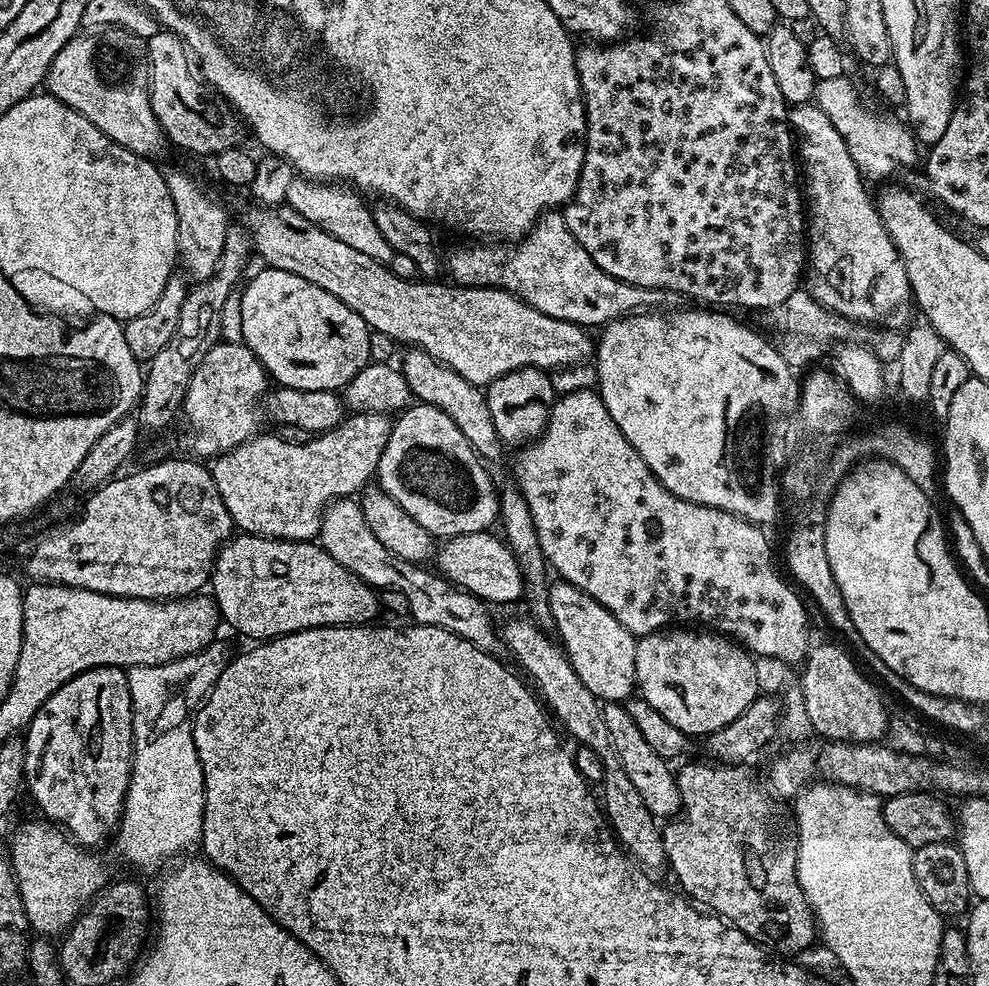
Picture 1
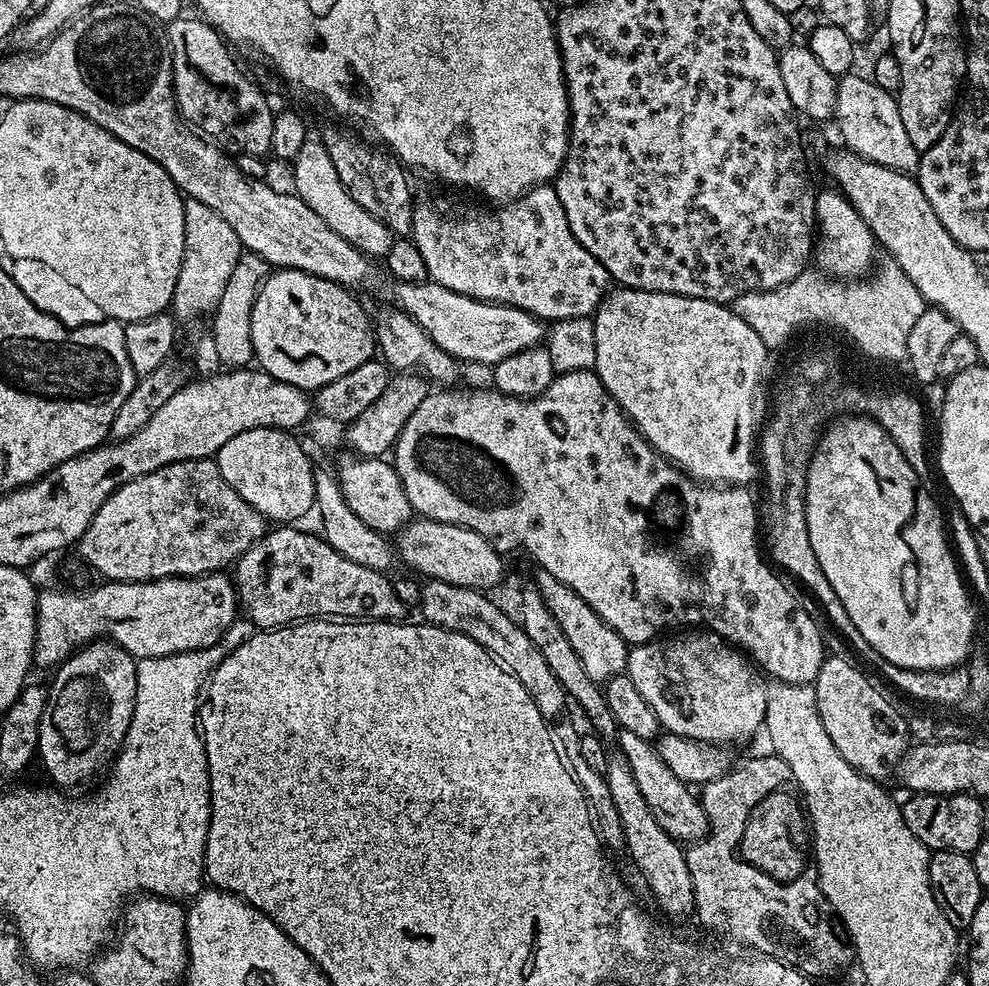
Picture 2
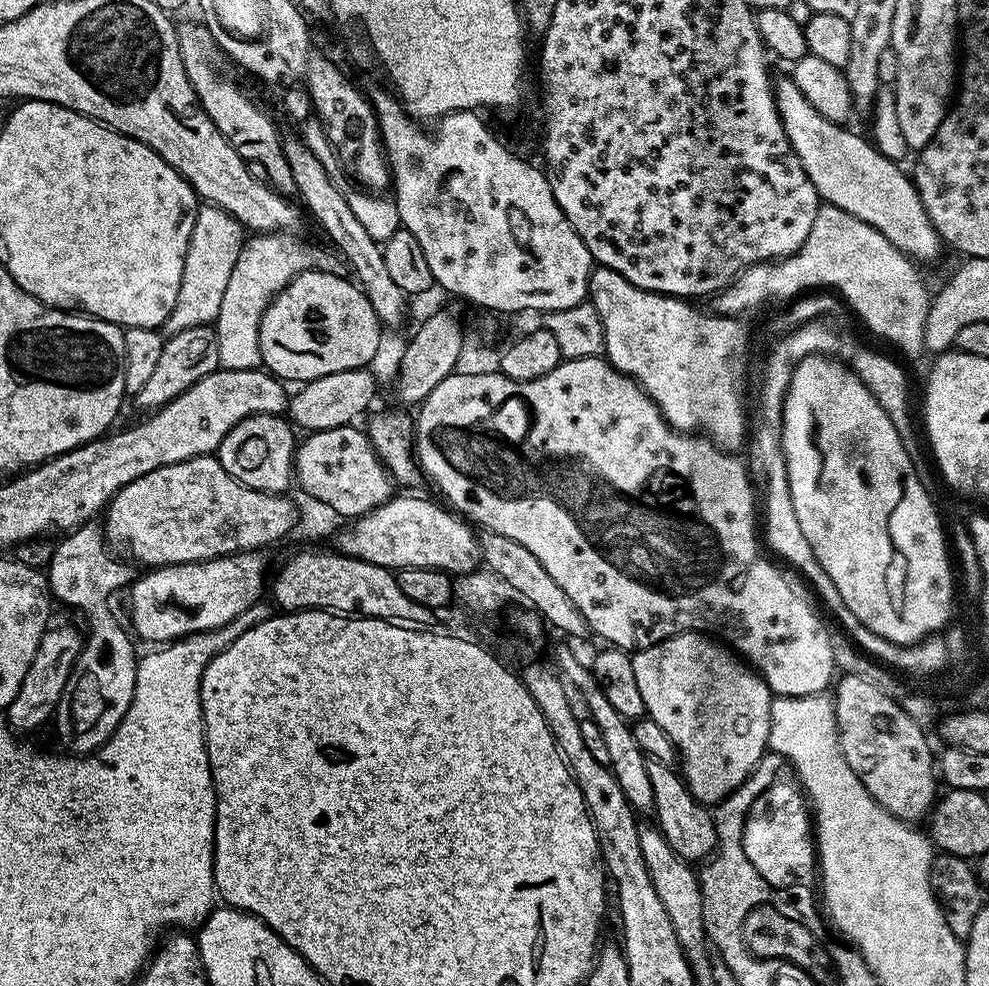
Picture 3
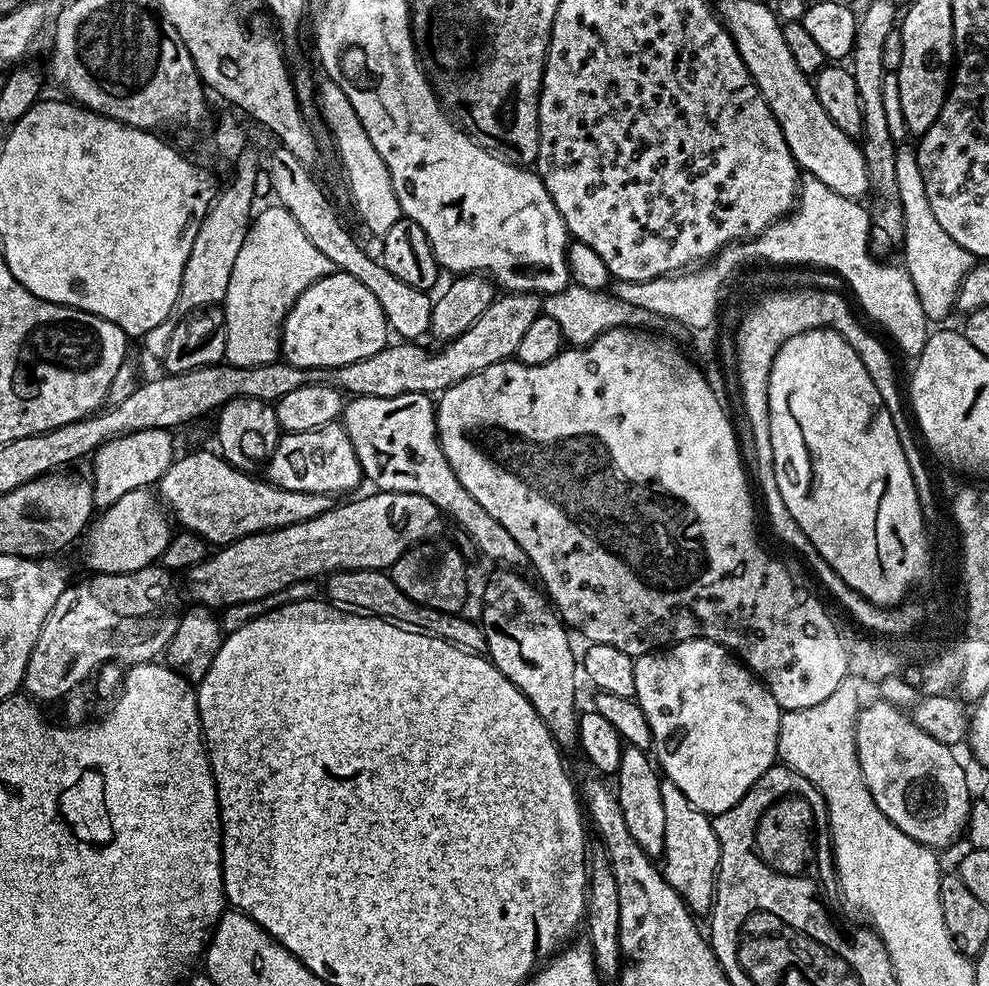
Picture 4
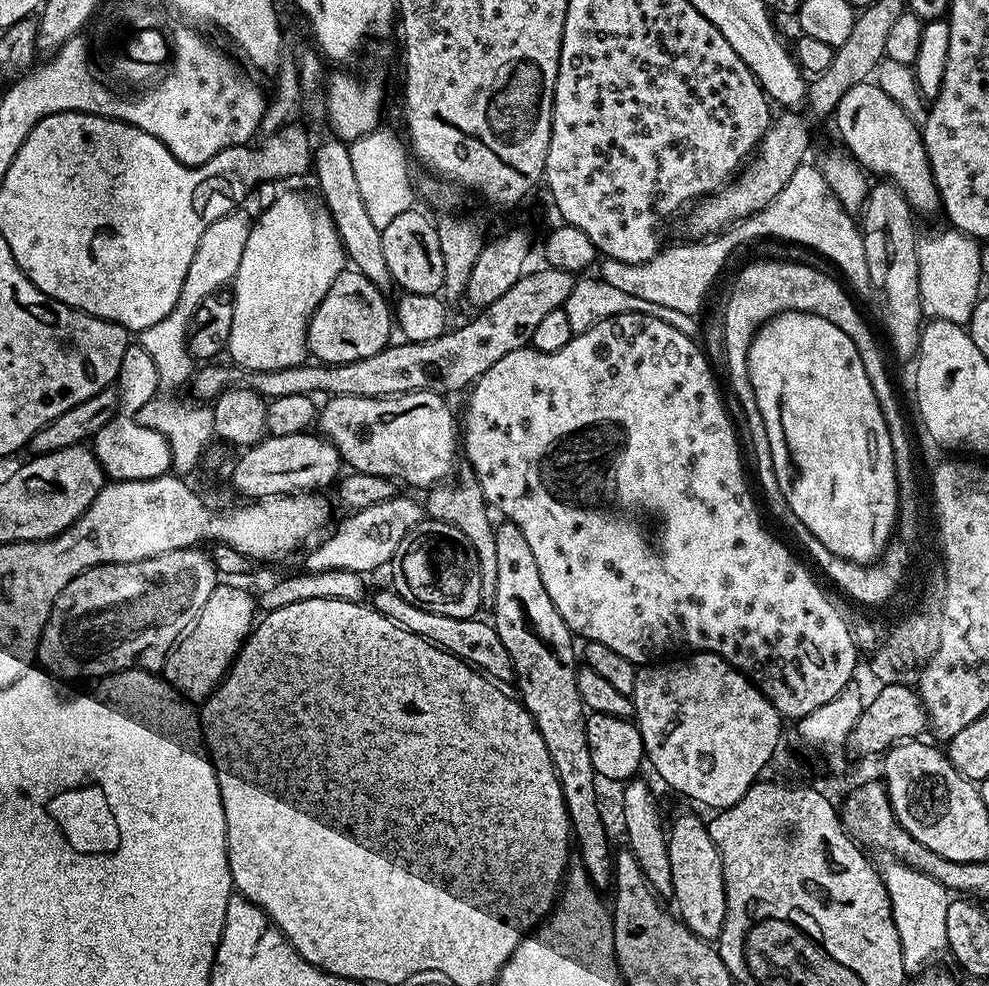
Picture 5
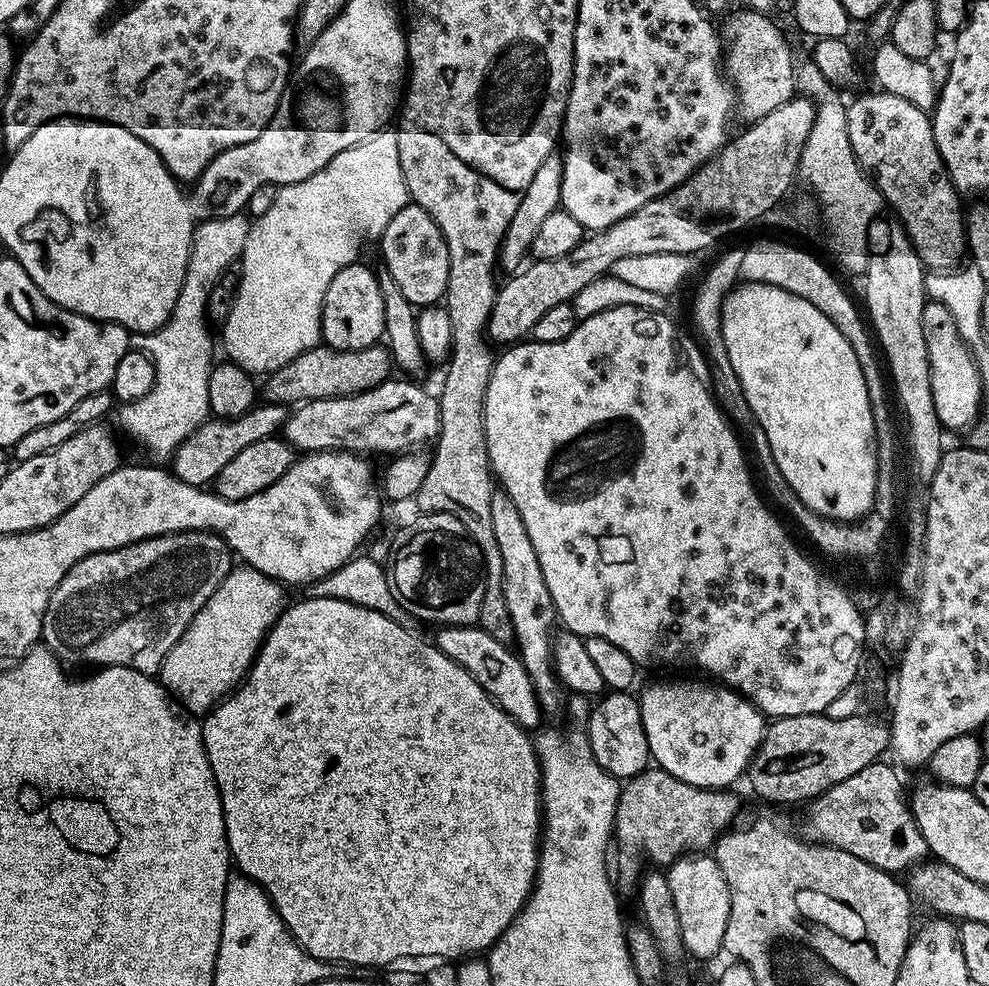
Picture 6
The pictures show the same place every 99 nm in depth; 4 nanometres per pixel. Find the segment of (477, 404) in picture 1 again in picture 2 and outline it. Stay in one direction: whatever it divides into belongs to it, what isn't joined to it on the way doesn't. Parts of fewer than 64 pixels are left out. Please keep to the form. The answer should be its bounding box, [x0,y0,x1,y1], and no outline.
[374,306,461,386]

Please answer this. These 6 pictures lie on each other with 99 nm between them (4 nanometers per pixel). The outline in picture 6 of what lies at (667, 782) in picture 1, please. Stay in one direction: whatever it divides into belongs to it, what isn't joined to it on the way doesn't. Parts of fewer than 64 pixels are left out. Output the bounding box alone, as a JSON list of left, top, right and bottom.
[666,854,732,960]

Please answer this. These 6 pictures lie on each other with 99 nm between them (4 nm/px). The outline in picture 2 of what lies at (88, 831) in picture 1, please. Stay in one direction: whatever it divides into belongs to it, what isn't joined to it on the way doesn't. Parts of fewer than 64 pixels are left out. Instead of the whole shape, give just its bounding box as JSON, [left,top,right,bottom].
[36,638,137,789]

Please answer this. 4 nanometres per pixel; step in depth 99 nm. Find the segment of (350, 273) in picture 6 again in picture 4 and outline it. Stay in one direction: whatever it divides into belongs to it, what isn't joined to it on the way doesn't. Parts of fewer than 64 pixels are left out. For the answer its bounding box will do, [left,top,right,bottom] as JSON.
[280,270,389,368]

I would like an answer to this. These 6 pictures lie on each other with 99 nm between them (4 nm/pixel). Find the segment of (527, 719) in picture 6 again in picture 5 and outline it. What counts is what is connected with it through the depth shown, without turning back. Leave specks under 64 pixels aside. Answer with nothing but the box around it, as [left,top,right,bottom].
[370,586,514,682]

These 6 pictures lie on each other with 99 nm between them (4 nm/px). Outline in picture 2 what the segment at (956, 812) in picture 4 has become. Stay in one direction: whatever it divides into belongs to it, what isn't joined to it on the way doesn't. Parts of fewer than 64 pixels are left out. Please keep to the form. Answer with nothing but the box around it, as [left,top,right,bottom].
[814,655,910,782]

